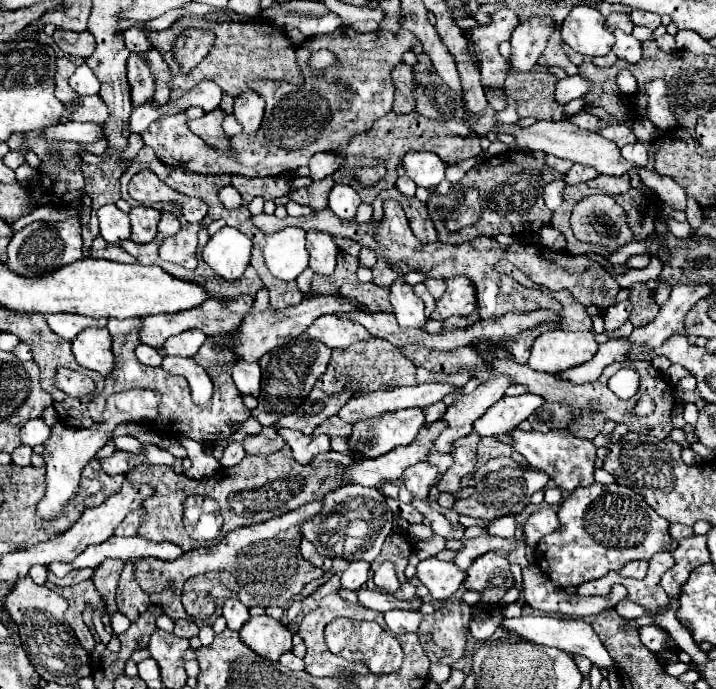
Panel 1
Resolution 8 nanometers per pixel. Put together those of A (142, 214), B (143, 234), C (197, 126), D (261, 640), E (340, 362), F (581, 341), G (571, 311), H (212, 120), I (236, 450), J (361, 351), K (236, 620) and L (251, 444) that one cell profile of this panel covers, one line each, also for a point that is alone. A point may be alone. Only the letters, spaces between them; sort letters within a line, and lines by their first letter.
A B
C H
D
E J
F
G
I
K
L

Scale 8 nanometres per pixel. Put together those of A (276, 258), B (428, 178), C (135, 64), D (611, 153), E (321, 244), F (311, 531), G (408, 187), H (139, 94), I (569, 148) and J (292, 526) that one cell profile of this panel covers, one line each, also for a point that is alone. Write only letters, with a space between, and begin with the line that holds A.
A
B
C H
D I
E
F
G
J

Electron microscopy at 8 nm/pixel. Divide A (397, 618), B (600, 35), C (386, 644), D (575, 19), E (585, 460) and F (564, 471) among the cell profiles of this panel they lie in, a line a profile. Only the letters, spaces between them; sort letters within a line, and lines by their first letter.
A
B D
C
E F

